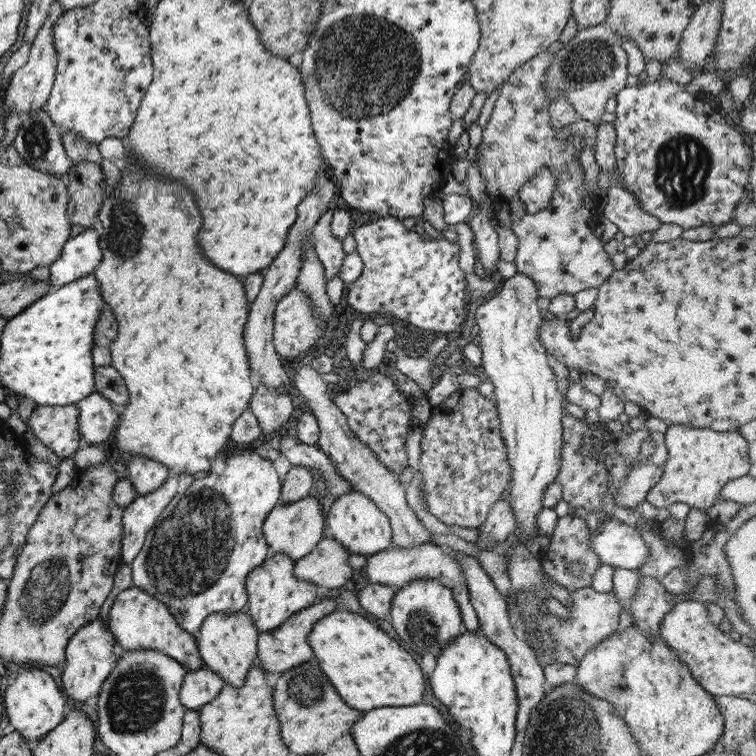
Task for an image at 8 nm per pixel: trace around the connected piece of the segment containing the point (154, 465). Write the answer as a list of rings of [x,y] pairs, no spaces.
[[[131,455],[127,462],[129,478],[136,496],[160,487],[169,477],[169,472],[160,462],[141,455]]]

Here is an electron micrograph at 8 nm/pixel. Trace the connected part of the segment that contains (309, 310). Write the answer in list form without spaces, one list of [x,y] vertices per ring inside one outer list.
[[[292,288],[275,305],[271,336],[274,351],[288,361],[315,346],[319,322],[309,300]]]

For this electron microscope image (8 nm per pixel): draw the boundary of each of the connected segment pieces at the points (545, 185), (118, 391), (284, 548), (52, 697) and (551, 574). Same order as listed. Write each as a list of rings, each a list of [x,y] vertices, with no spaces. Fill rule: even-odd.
[[[542,166],[535,176],[531,177],[518,189],[517,197],[522,202],[525,212],[536,213],[550,205],[551,193],[555,188],[553,170]]]
[[[111,365],[94,367],[94,391],[102,394],[116,409],[125,407],[129,399],[121,375]]]
[[[308,495],[297,502],[274,506],[267,513],[262,524],[265,544],[273,550],[274,554],[289,555],[293,562],[313,550],[313,547],[322,540],[321,531],[323,530],[325,530],[323,511],[319,509],[317,500]]]
[[[25,668],[9,682],[11,684],[7,684],[1,693],[9,729],[17,731],[28,743],[34,745],[63,720],[67,713],[67,697],[57,688],[51,675],[39,668]]]
[[[571,512],[565,516],[558,517],[553,532],[550,534],[549,546],[545,548],[545,552],[543,551],[541,558],[539,558],[544,576],[557,586],[566,588],[568,592],[589,586],[589,580],[591,580],[593,572],[599,566],[600,561],[597,560],[597,556],[587,547],[588,534],[590,533],[585,524],[585,519],[579,518],[575,513]],[[571,563],[579,563],[580,570],[578,572],[568,570],[568,566]]]

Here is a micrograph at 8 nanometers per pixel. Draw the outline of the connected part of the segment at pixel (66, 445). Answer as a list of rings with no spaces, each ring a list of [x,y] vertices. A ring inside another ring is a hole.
[[[76,404],[66,406],[35,406],[27,427],[41,444],[55,456],[69,457],[83,445],[78,431]]]

